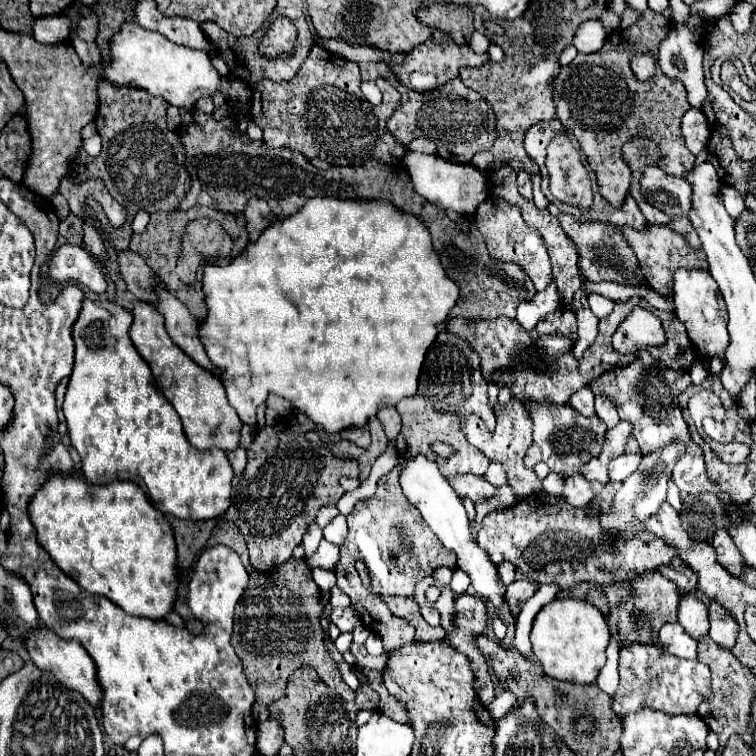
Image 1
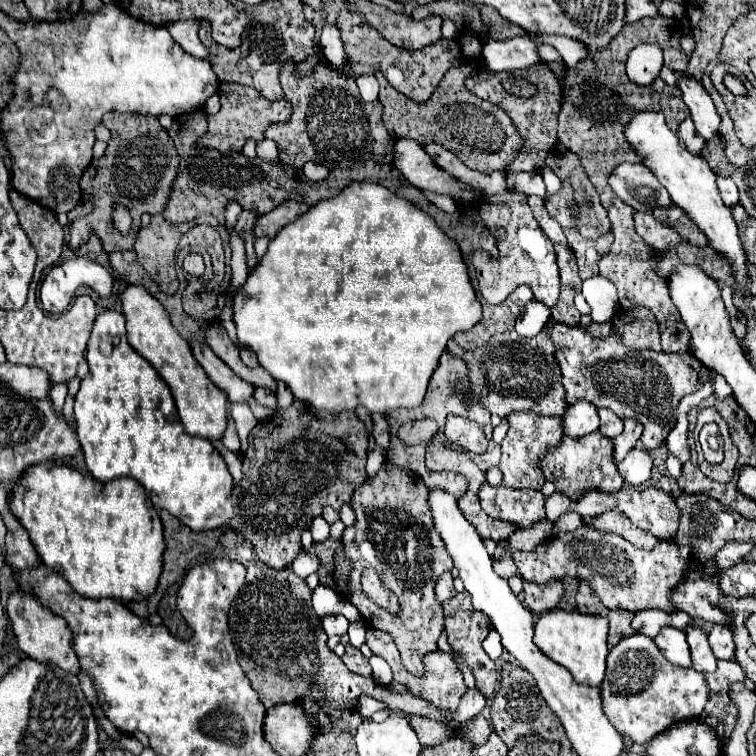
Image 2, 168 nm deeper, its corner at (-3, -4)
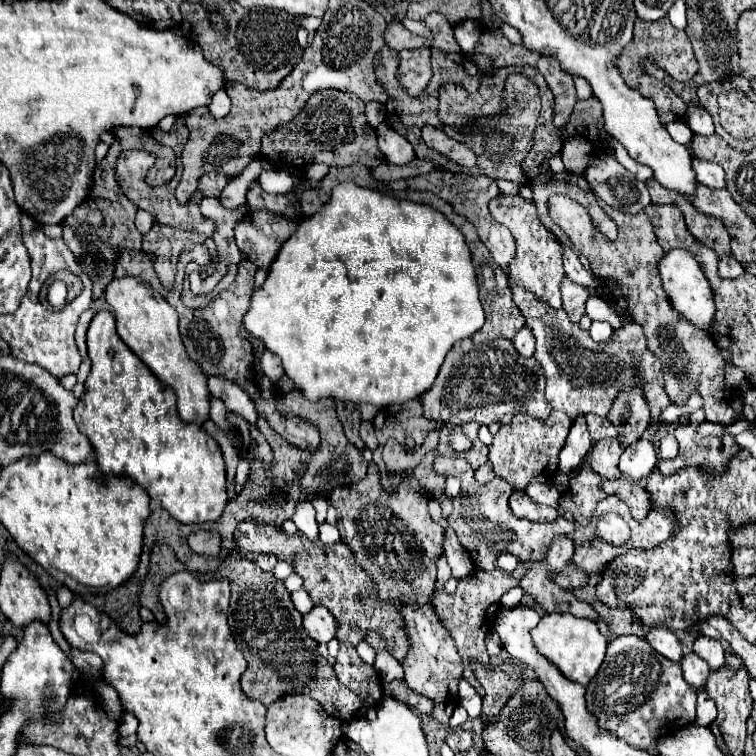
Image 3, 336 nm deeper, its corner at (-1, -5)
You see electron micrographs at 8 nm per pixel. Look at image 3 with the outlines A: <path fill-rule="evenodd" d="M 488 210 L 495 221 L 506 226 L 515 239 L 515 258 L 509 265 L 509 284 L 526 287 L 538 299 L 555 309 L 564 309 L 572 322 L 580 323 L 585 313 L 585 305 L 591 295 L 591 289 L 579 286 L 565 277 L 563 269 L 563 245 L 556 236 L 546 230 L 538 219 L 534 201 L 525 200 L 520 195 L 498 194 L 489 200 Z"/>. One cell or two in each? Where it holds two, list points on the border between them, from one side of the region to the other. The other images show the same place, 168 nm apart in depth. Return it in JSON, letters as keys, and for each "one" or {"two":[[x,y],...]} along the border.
{"A":{"two":[[565,277],[559,285],[561,308]]}}

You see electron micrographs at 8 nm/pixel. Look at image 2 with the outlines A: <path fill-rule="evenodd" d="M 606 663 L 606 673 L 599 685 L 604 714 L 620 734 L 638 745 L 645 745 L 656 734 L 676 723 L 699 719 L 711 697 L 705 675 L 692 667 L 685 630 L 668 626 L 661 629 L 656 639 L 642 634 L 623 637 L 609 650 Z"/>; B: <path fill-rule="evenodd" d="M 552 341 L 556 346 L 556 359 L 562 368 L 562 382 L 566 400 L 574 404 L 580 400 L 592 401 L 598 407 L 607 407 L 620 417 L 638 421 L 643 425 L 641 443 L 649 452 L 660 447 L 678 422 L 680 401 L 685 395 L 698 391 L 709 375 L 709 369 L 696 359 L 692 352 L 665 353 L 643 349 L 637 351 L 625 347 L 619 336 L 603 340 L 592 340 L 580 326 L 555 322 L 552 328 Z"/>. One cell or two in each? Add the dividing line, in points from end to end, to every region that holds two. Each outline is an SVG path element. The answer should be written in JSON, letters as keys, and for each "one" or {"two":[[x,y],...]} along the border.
{"A":{"two":[[653,639],[661,654],[669,662],[679,666],[691,667]]},"B":"one"}

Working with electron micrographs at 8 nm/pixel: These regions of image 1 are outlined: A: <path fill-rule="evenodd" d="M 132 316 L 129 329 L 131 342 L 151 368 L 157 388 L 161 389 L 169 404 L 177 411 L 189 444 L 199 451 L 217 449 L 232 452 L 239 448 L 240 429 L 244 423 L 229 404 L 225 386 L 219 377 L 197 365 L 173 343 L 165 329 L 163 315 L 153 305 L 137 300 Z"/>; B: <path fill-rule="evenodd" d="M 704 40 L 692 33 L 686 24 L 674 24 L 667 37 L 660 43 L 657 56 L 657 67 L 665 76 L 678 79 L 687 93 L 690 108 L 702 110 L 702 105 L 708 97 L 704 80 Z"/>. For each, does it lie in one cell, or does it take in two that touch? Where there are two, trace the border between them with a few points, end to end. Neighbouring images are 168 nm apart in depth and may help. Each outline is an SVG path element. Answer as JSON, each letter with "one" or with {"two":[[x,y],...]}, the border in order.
{"A":"one","B":"one"}

